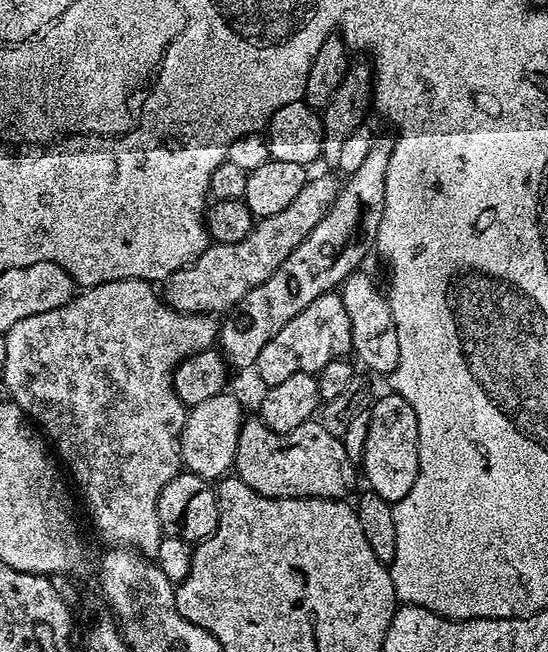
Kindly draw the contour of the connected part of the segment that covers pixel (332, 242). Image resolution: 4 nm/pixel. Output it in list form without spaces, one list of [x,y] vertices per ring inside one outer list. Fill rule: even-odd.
[[[377,135],[373,139],[362,166],[343,181],[338,198],[334,198],[322,222],[310,230],[306,242],[302,242],[262,286],[250,290],[250,294],[227,313],[228,321],[225,324],[223,321],[218,332],[218,344],[233,369],[251,369],[258,354],[262,354],[262,346],[266,346],[290,318],[298,318],[314,298],[339,289],[347,276],[363,265],[360,263],[367,258],[368,251],[375,249],[378,226],[382,226],[382,214],[386,210],[386,172],[393,143],[391,135]]]

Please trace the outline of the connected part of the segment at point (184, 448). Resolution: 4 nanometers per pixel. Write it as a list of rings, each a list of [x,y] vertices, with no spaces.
[[[225,390],[214,398],[206,398],[206,402],[198,402],[198,406],[187,409],[184,417],[184,429],[180,435],[183,467],[209,482],[219,481],[236,463],[238,434],[244,425],[246,413],[239,398],[230,393]]]

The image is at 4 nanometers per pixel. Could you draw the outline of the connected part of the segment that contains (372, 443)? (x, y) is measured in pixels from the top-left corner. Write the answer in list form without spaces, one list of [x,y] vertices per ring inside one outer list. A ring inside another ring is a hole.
[[[387,395],[368,412],[370,426],[366,434],[362,476],[368,479],[367,487],[371,491],[395,506],[410,494],[410,486],[414,486],[414,478],[418,478],[418,418],[414,414],[414,406],[410,406],[406,398]]]

